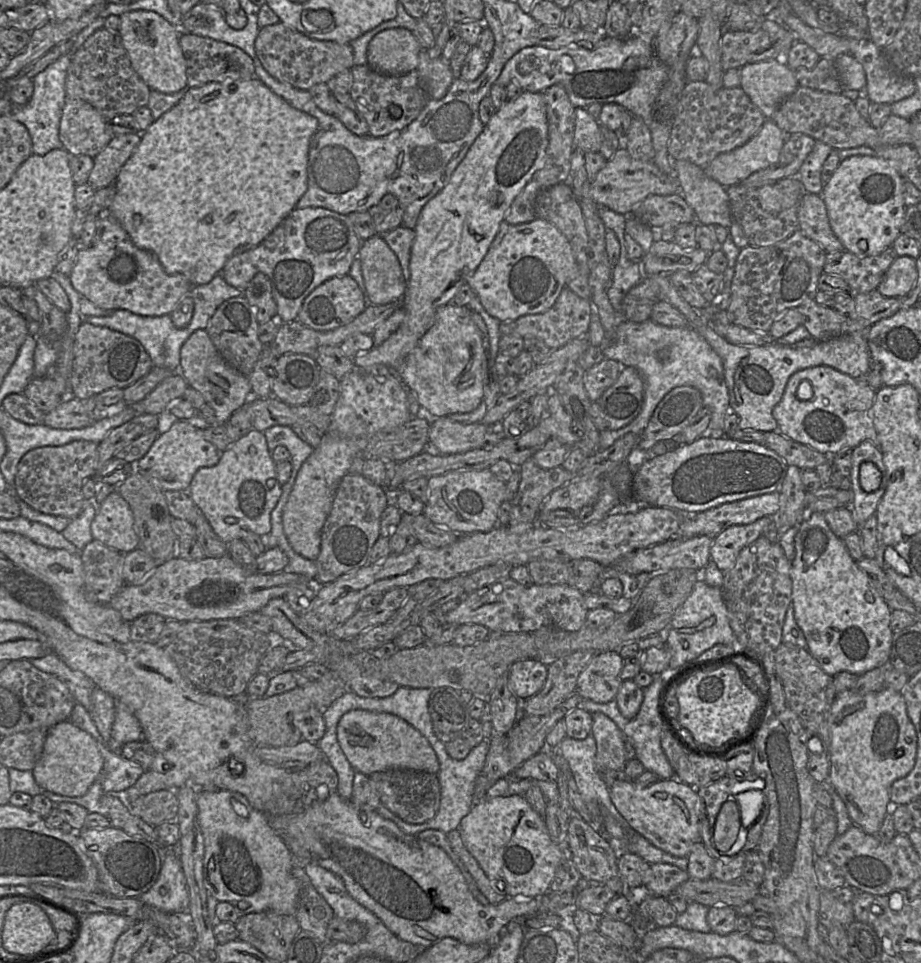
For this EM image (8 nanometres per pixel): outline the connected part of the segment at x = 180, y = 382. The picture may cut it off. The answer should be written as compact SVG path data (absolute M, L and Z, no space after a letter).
M172 373L160 382L143 400L127 404L137 413L154 414L164 417L173 399L183 398L188 384L180 373Z

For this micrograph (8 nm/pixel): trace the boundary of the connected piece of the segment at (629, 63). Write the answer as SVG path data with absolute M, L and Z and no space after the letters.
M635 32L627 38L604 36L593 45L592 49L579 45L570 45L559 49L549 49L538 45L525 47L507 61L495 83L506 87L512 80L515 80L523 91L532 93L544 92L551 86L560 84L564 87L570 102L575 108L587 108L593 103L615 103L627 109L633 117L640 117L651 132L652 161L663 173L674 174L674 162L667 151L672 124L661 124L654 117L655 101L667 79L667 68L658 58L653 48L653 42Z

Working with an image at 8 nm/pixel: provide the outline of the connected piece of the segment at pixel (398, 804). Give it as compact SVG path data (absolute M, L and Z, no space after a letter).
M390 769L369 775L378 792L380 803L410 824L422 824L432 819L440 804L440 784L437 774L423 771Z

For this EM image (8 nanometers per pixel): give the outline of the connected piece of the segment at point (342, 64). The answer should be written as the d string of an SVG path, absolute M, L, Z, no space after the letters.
M282 22L260 29L255 50L271 76L300 90L309 90L319 83L327 83L333 76L344 70L351 70L354 66L350 44L314 40Z

